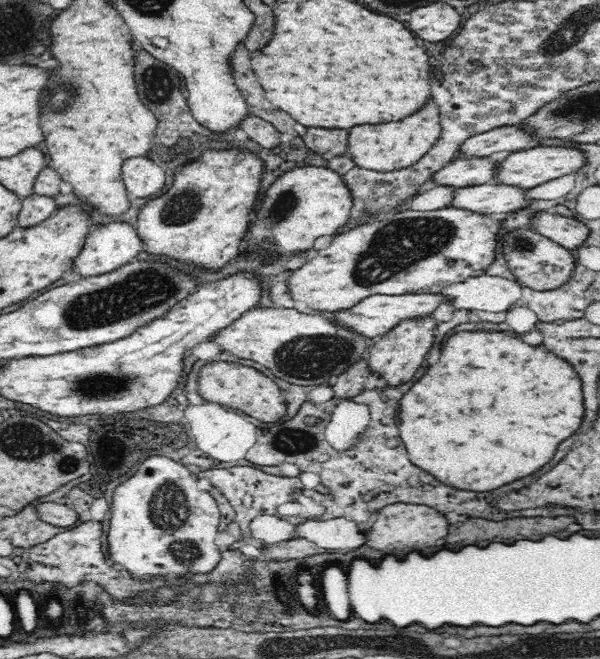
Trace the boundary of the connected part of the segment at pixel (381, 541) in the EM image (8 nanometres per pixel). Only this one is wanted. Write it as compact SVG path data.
M396 502L378 511L378 518L368 532L365 544L384 552L396 552L396 550L410 552L410 550L420 550L422 546L432 546L436 540L448 534L448 528L448 521L440 511L424 504Z

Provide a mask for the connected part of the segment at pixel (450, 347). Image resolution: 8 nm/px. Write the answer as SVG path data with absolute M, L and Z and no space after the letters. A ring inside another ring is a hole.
M478 330L478 332L458 332L458 334L454 334L454 336L450 336L446 340L440 360L400 400L398 428L400 428L399 439L402 440L408 451L410 461L414 465L424 470L430 470L430 474L434 474L438 480L442 480L444 484L450 484L454 488L474 490L474 492L488 492L488 490L494 490L494 488L504 486L508 482L520 480L524 476L536 472L538 468L542 468L546 462L550 462L554 452L556 452L556 448L558 448L558 444L562 440L566 440L568 436L572 436L580 428L582 418L584 418L582 382L580 382L578 372L572 368L572 364L568 364L566 360L554 356L544 346L530 346L530 344L522 342L522 338L518 338L518 336L508 336L504 332L482 332L482 330Z

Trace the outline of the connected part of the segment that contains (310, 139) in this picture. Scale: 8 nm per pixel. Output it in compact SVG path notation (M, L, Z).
M328 128L307 129L302 140L312 151L325 157L348 154L348 130L334 130L334 128L332 130Z

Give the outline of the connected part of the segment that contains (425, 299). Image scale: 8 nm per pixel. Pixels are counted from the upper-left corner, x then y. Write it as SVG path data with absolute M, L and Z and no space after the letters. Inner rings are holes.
M405 294L405 295L388 295L388 296L380 296L380 295L374 295L374 296L367 296L366 298L363 298L360 300L358 304L355 304L352 308L347 308L346 310L342 309L336 312L331 312L331 313L326 313L326 312L321 312L326 314L335 324L337 324L340 328L343 328L344 330L351 330L352 332L357 332L357 334L361 334L362 336L365 336L368 338L370 341L374 341L375 339L381 337L384 333L387 333L391 328L394 328L397 324L400 324L400 321L403 320L408 320L408 319L419 319L420 317L432 317L432 313L434 310L436 310L436 307L440 302L446 302L445 298L440 294Z

